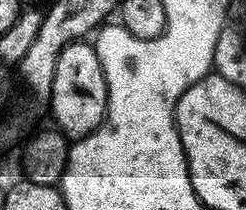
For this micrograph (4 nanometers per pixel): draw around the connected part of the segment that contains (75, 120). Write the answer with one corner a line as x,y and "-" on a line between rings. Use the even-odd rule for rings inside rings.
86,41
72,42
62,50
57,61
54,83
51,85
51,95
48,107
52,109
55,126
70,141
80,140
93,132
107,116
109,86
105,83
104,70
100,65
100,57
95,48

